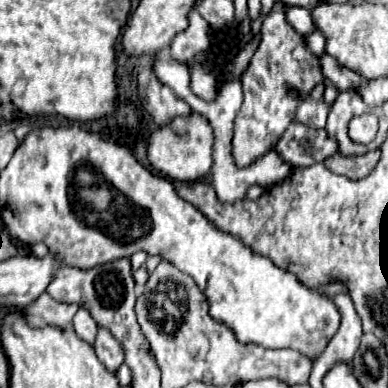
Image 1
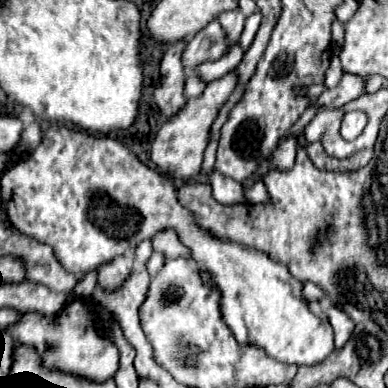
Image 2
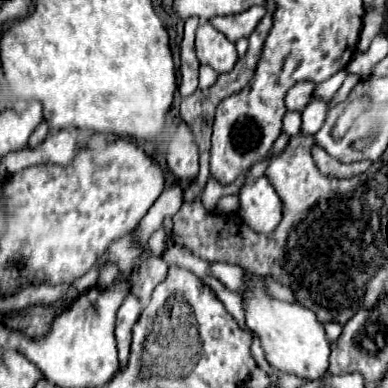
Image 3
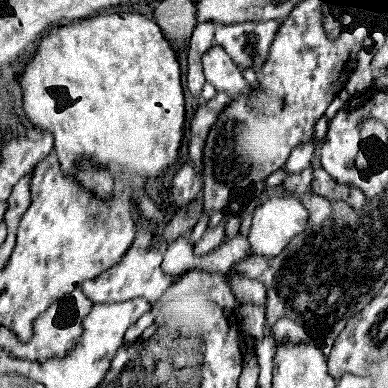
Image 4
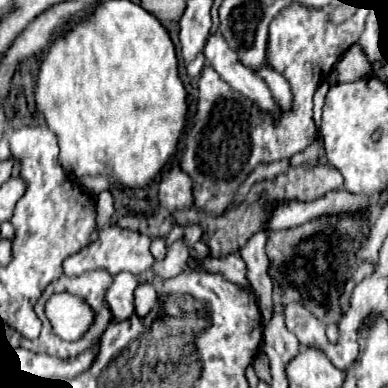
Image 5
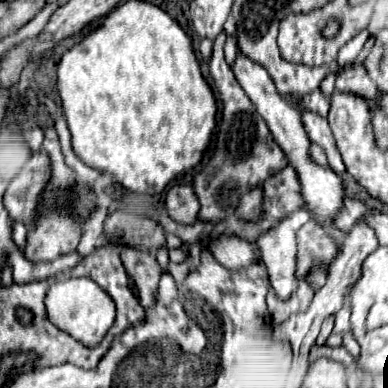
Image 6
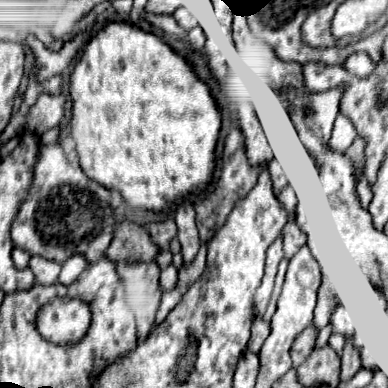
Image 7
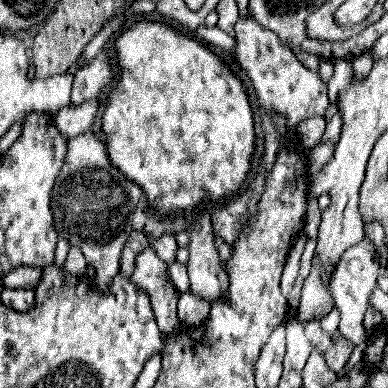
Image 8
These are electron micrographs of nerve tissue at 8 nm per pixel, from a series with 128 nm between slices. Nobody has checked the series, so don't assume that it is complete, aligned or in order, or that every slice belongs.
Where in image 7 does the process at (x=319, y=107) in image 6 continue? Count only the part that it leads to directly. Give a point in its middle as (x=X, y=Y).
(x=382, y=106)

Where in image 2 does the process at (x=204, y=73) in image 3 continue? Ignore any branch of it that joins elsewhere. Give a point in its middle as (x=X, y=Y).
(x=193, y=87)

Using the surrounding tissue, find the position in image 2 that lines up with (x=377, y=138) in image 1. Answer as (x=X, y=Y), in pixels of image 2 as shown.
(x=374, y=133)

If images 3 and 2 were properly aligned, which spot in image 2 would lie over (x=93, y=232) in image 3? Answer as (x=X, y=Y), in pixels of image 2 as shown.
(x=89, y=235)

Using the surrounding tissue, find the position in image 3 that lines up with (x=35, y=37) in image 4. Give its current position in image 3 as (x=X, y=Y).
(x=32, y=19)

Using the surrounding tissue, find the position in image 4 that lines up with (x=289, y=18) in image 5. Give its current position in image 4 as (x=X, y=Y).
(x=300, y=34)

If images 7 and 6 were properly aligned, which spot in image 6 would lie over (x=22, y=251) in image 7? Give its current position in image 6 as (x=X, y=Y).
(x=34, y=239)

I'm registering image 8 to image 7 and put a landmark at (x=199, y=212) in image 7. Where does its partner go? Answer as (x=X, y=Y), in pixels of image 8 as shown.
(x=215, y=201)

